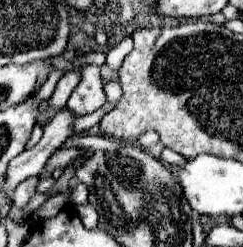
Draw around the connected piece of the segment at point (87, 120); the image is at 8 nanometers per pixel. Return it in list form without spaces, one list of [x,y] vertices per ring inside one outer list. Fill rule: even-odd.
[[[106,102],[101,108],[91,114],[79,116],[75,119],[73,132],[80,133],[88,131],[93,126],[97,125],[101,119],[112,109],[114,106]]]

